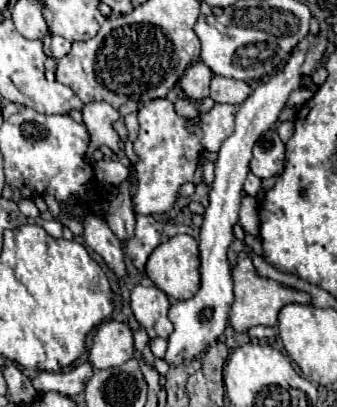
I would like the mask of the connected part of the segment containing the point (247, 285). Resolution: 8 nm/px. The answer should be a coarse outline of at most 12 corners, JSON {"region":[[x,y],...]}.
{"region":[[238,254],[230,324],[236,332],[274,326],[286,304],[310,294],[258,276]]}

